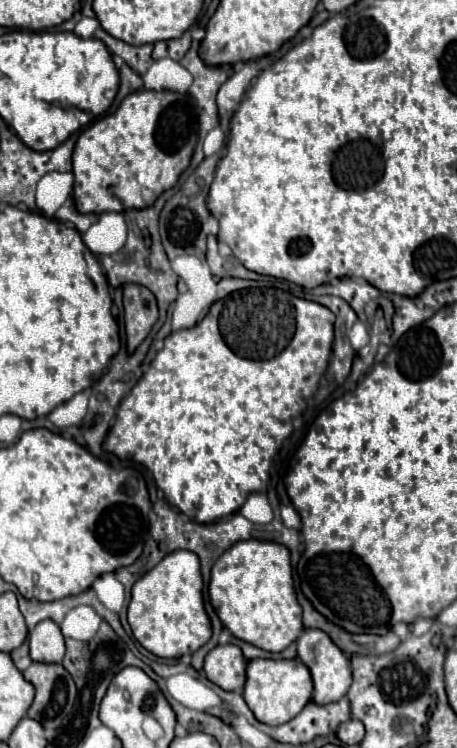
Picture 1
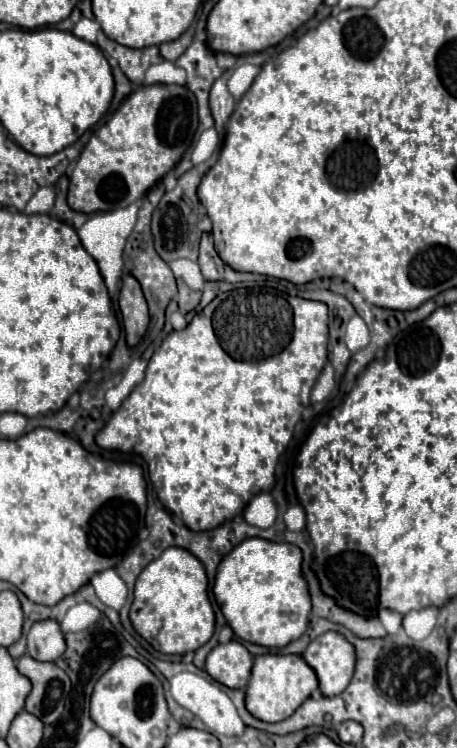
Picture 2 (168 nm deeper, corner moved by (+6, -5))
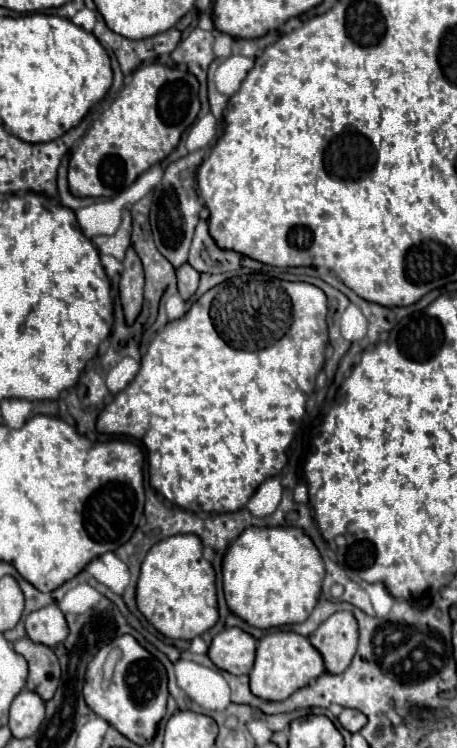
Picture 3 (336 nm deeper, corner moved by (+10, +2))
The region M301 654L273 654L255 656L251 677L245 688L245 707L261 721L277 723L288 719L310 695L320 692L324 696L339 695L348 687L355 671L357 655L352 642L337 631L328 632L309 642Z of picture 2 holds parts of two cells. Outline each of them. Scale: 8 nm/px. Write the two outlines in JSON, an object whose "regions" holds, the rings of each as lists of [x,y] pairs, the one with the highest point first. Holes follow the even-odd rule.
{"regions":[[[[328,630],[307,646],[301,654],[306,663],[316,671],[319,691],[328,697],[345,691],[355,671],[357,655],[354,644],[345,635]]],[[[273,654],[255,656],[251,677],[245,688],[245,707],[261,721],[277,723],[288,719],[304,700],[317,692],[319,679],[316,671],[306,663],[302,654]]]]}

